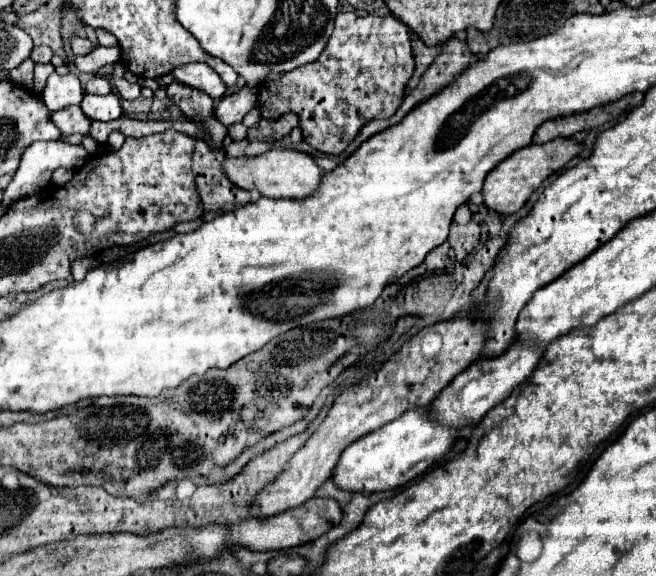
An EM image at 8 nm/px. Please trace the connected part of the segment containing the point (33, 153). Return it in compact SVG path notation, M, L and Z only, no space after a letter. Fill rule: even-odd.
M54 140L54 142L34 142L34 144L30 144L30 148L26 148L26 152L22 154L20 166L14 172L12 182L4 190L4 202L2 204L4 206L10 206L12 202L20 200L20 198L26 198L26 196L32 196L32 194L40 192L42 188L46 188L50 184L52 172L56 168L64 166L64 168L76 170L76 168L80 168L84 164L86 158L88 158L88 152L82 146L72 146L72 144L66 144L62 140Z

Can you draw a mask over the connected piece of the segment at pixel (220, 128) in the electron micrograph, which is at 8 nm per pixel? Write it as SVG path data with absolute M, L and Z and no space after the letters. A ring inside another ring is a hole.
M176 80L166 88L166 92L168 92L168 100L172 104L176 104L188 120L198 122L208 130L210 138L206 142L212 148L222 148L222 140L228 130L222 122L218 122L214 118L214 100L210 100L210 96L206 92L190 88ZM210 110L212 110L212 114L210 114Z

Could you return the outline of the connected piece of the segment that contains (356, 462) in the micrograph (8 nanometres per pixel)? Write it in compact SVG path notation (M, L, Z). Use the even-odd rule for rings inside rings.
M414 408L404 412L394 422L368 432L366 436L358 438L346 452L342 452L338 466L332 472L332 482L350 492L386 492L394 490L398 486L408 484L422 472L426 472L432 464L442 460L454 440L456 440L458 428L440 426L430 420L426 408Z

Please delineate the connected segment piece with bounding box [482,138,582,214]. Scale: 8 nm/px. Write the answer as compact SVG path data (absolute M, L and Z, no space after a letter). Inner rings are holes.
M562 138L562 140L550 140L546 144L530 144L514 154L510 154L506 160L502 160L484 180L482 196L484 204L500 214L514 214L518 212L526 200L532 196L532 192L554 172L558 172L564 164L568 164L574 156L582 152L582 144L574 142L572 138Z

